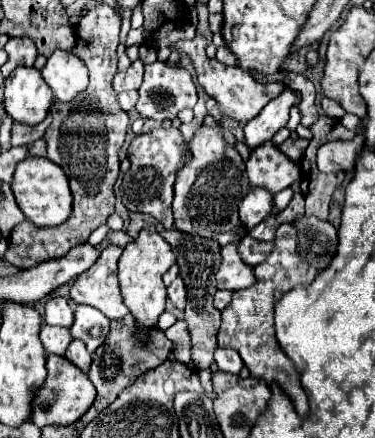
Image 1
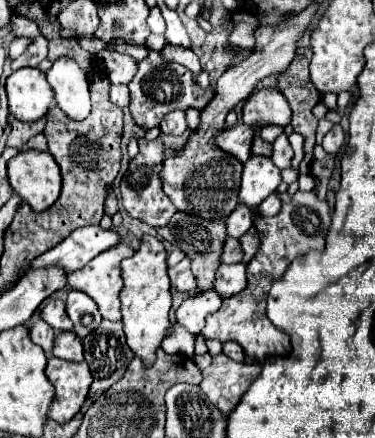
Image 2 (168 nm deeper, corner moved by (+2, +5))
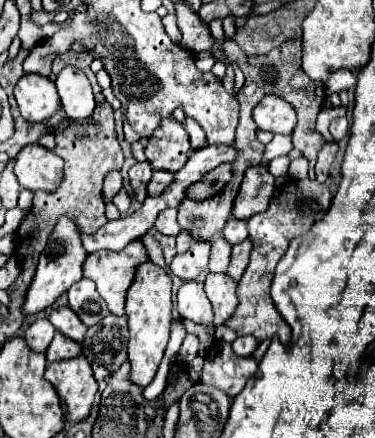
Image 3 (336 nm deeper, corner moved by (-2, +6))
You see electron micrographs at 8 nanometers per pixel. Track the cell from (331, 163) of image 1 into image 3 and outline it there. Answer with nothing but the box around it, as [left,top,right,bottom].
[329,117,349,141]

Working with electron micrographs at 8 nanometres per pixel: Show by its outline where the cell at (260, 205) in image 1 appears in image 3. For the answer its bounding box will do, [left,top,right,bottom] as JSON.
[221,219,247,245]

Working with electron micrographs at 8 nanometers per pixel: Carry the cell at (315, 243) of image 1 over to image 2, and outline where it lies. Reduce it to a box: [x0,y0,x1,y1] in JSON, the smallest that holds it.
[203,194,331,362]

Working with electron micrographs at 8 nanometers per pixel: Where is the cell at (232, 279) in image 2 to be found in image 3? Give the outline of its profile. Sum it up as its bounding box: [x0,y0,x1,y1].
[205,273,239,325]

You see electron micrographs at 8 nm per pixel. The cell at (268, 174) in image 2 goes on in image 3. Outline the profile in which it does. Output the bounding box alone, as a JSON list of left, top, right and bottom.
[231,165,277,221]

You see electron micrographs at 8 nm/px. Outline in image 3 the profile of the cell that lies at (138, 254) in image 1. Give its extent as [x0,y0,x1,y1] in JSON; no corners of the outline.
[125,261,171,387]

